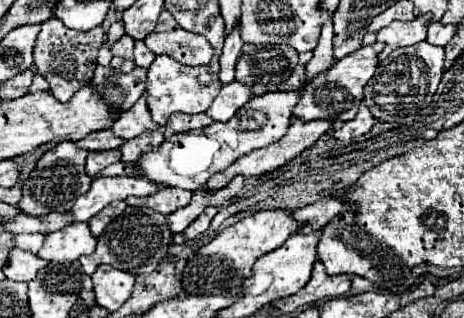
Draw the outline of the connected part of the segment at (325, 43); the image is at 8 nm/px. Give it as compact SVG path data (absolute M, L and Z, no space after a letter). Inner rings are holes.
M328 20L322 26L318 46L314 48L314 58L306 64L306 80L316 76L318 72L324 72L332 64L334 64L334 56L332 56L332 20Z

